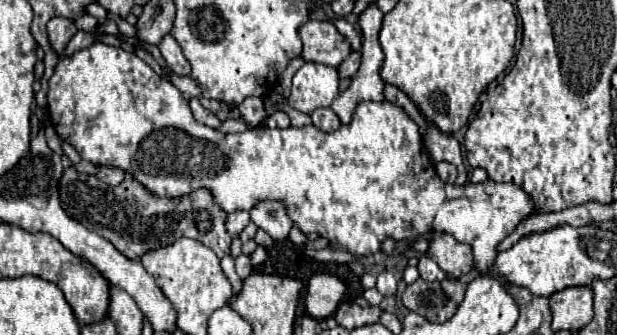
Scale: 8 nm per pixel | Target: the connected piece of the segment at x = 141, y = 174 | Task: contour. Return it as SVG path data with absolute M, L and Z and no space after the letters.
M94 43L58 61L50 77L48 111L60 139L68 141L86 161L120 167L160 197L182 197L206 187L226 213L236 209L248 211L264 199L282 199L294 225L304 233L318 233L330 239L332 247L346 249L360 257L376 253L388 235L396 241L406 241L436 231L450 233L456 241L468 243L474 253L474 269L486 273L496 259L498 243L506 239L520 221L538 213L530 195L514 183L496 183L490 179L476 185L466 183L464 187L444 183L434 171L418 125L404 109L390 101L360 103L352 123L342 125L334 133L316 131L312 125L288 129L258 125L244 133L226 135L196 123L182 93L168 79L158 77L136 53Z

